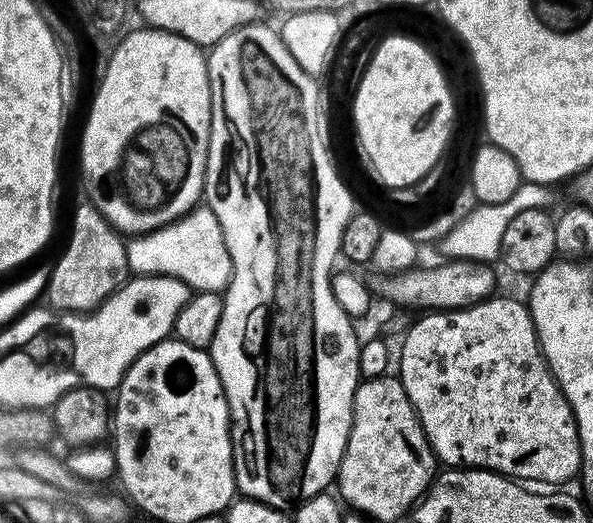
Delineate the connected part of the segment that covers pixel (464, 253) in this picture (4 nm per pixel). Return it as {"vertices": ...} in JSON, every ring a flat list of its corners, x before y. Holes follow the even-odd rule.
{"vertices":[[521,182,520,188,514,193,514,197,509,197,507,201,501,203,481,203,463,217,458,225,452,229,438,243,438,248,445,260,466,259,470,263,487,263,499,260,500,246,502,245,502,236,506,234,506,229,518,213,526,209,551,208,553,188,546,183],[493,259,493,260,492,260]]}

